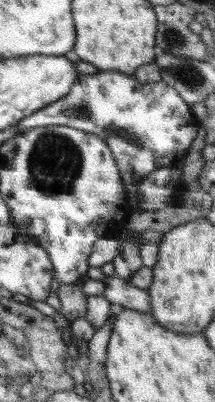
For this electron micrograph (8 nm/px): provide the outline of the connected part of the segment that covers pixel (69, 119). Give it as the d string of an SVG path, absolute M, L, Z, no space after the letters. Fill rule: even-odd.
M113 70L81 75L67 96L21 121L18 133L57 126L69 126L103 138L117 161L125 185L134 186L155 169L183 161L199 131L199 121L193 117L189 103L174 86L163 80L141 84L134 75ZM120 129L133 134L138 143L131 143L113 133Z

